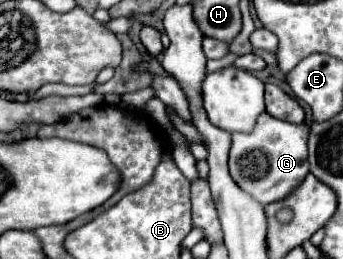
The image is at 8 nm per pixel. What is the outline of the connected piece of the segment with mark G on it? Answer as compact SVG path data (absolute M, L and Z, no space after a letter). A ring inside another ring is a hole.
M261 113L251 133L231 135L229 173L233 181L237 181L237 185L249 195L253 195L261 205L285 199L309 173L307 137L309 137L309 127L305 123L295 125L289 121L281 121L269 113Z

